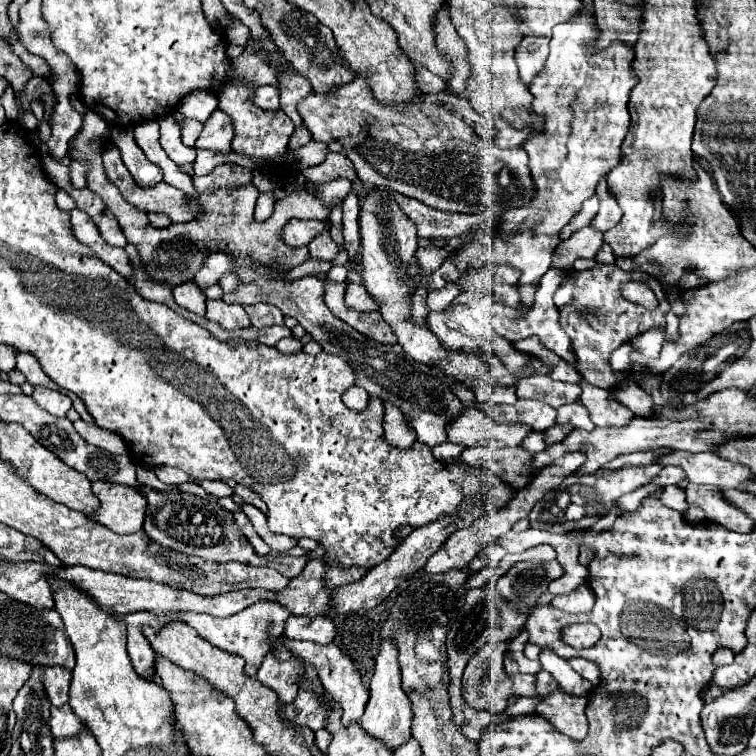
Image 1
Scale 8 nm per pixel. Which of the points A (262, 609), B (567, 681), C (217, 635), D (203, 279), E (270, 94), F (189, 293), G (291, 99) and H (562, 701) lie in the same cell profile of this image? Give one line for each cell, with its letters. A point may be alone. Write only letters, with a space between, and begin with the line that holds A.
A C
B
D
E
F
G
H

